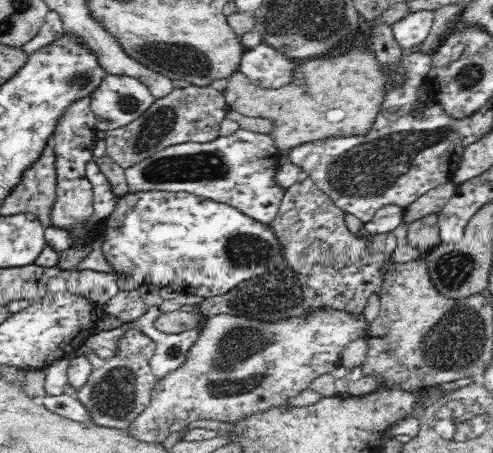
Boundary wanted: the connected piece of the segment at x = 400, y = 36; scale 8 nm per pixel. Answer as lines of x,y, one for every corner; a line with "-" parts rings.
432,12
408,14
403,20
396,22
392,28
396,41
402,48
420,45
429,35
433,24

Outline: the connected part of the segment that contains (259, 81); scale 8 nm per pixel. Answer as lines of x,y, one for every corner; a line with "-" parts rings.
262,43
253,49
246,49
239,70
255,85
277,89
290,82
296,64
297,60
286,57
278,49

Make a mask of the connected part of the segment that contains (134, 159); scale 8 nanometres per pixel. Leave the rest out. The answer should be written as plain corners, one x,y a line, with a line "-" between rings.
210,85
174,88
164,98
155,99
154,104
136,120
119,129
105,131
107,156
127,169
167,146
183,142
212,142
220,136
219,124
227,111
224,92

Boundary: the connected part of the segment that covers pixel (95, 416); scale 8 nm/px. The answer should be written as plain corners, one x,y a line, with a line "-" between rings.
132,327
117,340
118,352
112,358
101,358
90,349
86,357
91,363
92,375
78,392
77,400
88,409
90,423
106,428
125,430
149,406
152,390
157,386
156,376
150,367
155,342
142,331

